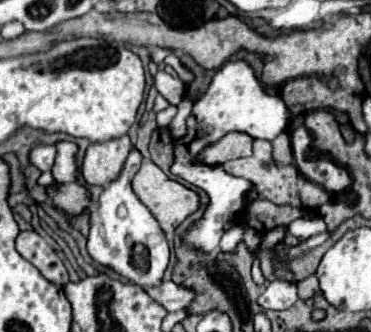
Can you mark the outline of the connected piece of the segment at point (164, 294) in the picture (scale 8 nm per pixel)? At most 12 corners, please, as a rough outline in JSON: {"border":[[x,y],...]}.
{"border":[[171,279],[145,289],[167,311],[185,309],[195,291]]}

